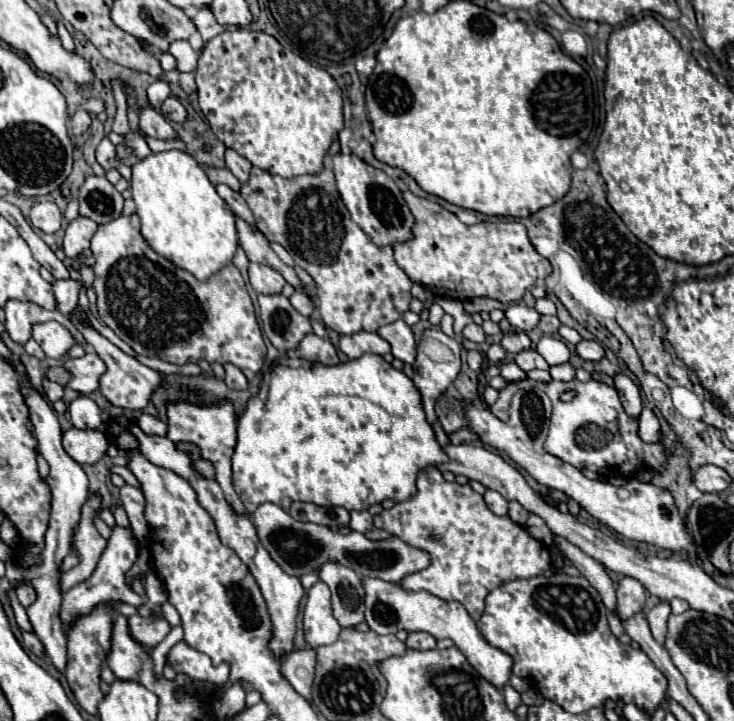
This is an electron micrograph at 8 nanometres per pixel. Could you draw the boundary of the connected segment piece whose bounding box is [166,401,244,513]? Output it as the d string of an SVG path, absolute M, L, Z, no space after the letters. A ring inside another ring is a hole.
M186 401L168 405L168 439L172 441L188 441L200 447L202 457L212 461L216 467L216 481L220 483L226 501L238 511L244 513L244 503L236 495L232 487L232 471L230 471L230 459L236 447L236 417L232 411L232 405L228 401L220 405L188 405Z

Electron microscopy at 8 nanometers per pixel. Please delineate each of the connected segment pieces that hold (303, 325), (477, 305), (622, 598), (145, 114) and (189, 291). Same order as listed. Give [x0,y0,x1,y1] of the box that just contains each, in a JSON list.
[[258,295,312,351],[464,297,506,313],[614,577,646,621],[138,105,178,139],[90,215,266,381]]

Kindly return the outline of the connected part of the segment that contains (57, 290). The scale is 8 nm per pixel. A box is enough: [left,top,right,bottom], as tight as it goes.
[52,279,80,315]

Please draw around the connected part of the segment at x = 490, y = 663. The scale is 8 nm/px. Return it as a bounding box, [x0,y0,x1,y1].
[362,577,512,689]

